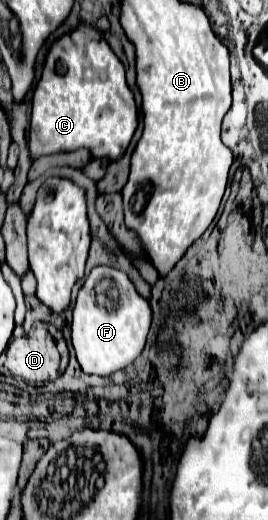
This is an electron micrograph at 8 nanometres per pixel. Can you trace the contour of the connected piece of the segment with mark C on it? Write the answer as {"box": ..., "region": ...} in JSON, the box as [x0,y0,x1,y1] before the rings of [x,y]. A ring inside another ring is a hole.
{"box":[29,25,139,159],"region":[[[81,25],[77,31],[57,39],[45,59],[43,75],[33,93],[33,113],[31,113],[31,131],[29,131],[29,151],[37,159],[41,155],[51,155],[59,151],[89,149],[95,159],[119,159],[131,143],[131,137],[137,129],[139,113],[133,91],[125,79],[125,67],[111,51],[109,43],[101,33],[91,25]]]}

